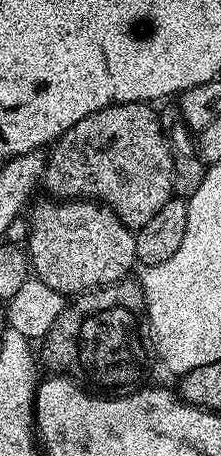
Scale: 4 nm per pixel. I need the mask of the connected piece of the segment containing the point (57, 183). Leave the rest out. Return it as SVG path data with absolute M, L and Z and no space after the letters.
M112 103L106 109L82 117L70 130L64 132L47 156L42 176L42 187L49 196L60 201L91 199L99 201L115 213L129 229L139 229L173 198L172 148L166 138L165 128L160 128L155 106L147 103Z

